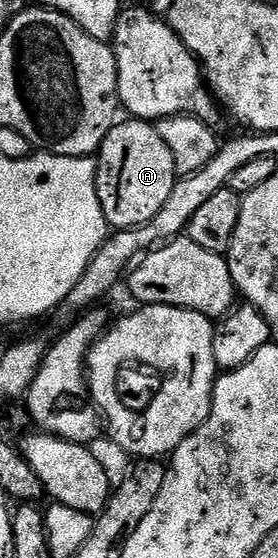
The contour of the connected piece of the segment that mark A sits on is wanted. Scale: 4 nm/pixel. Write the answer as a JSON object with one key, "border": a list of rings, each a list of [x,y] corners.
{"border":[[[127,118],[124,121],[124,124],[123,121],[116,123],[100,146],[95,169],[97,198],[101,202],[101,210],[108,225],[115,230],[139,228],[142,224],[149,223],[159,213],[161,206],[169,202],[177,179],[173,154],[169,154],[169,146],[165,146],[158,127],[154,123],[134,118]]]}

